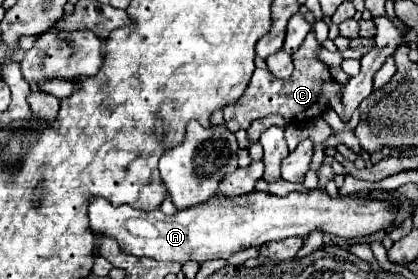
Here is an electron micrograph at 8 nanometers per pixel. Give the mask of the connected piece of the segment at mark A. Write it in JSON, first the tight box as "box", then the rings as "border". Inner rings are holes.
{"box":[89,189,395,263],"border":[[[319,189],[309,193],[293,191],[285,197],[257,191],[243,197],[213,195],[195,207],[177,211],[175,215],[165,215],[161,209],[133,209],[131,205],[115,207],[103,197],[93,197],[89,201],[89,225],[95,235],[115,239],[119,247],[129,255],[179,263],[229,259],[241,249],[259,247],[295,235],[309,235],[319,227],[325,233],[333,233],[345,239],[357,239],[387,229],[393,221],[395,211],[387,201],[371,201],[357,195],[331,199],[325,191]]]}

